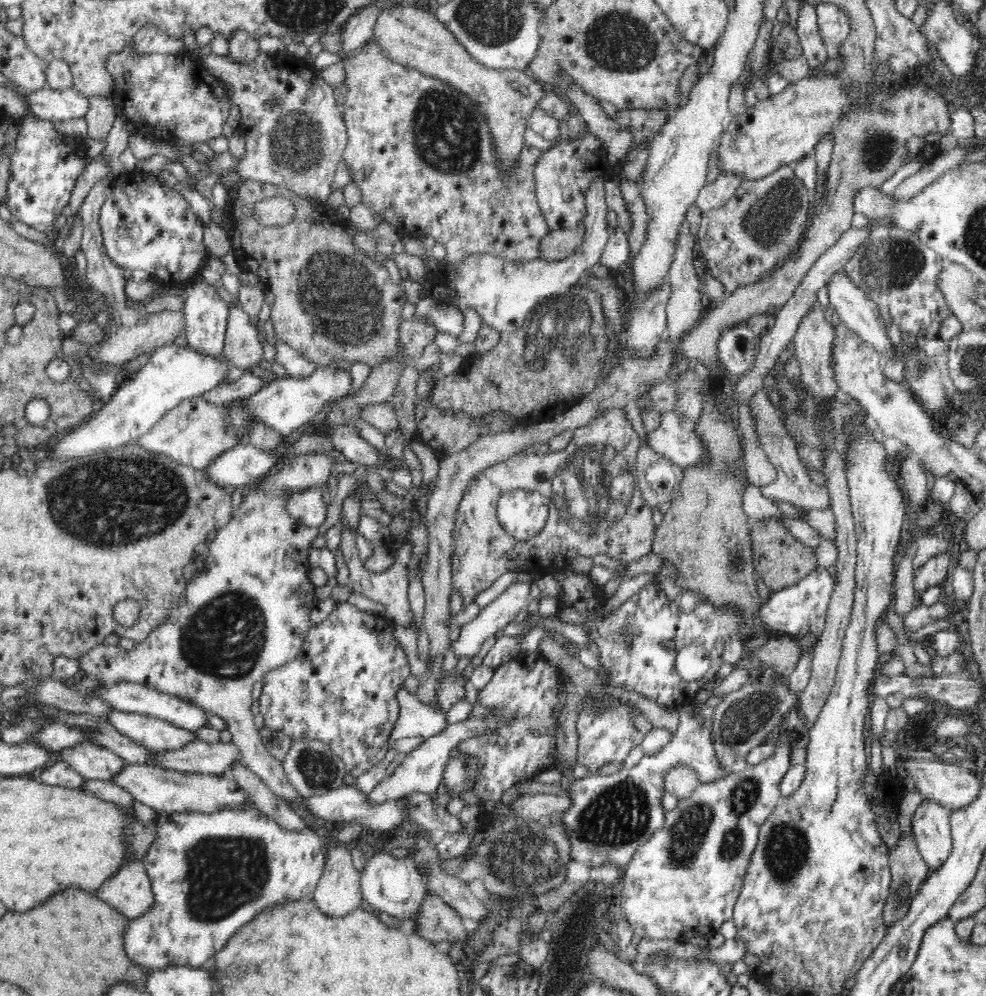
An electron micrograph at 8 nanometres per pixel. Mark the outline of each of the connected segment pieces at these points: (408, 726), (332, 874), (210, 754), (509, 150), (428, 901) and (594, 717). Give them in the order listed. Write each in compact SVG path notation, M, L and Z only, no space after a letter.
M402 686L397 690L399 717L392 729L390 738L414 738L421 736L424 739L437 735L447 726L446 712L435 711L430 705L422 703L416 694L410 693Z
M332 845L321 880L311 896L328 917L339 917L360 907L361 872L356 870L349 846Z
M194 741L188 746L182 746L180 750L153 752L154 765L162 769L178 770L184 773L199 773L208 775L225 775L228 769L232 768L234 764L242 762L242 755L238 751L238 747L234 745L233 741L229 743L216 742L212 745L209 742Z
M393 6L378 15L370 40L384 50L385 57L402 66L410 66L428 77L442 80L486 110L490 118L489 132L494 134L493 146L498 146L497 158L502 158L501 170L510 170L514 158L525 144L524 131L530 115L538 108L542 95L550 91L518 69L492 69L479 63L457 41L457 38L433 15L432 8L418 6Z
M438 896L424 898L415 924L417 934L434 943L441 940L457 943L471 934L462 925L461 916Z
M612 697L608 699L607 709L603 713L598 713L594 707L584 707L579 713L576 727L582 749L578 759L591 774L598 774L599 768L607 764L623 763L629 752L642 743L645 736L642 735L642 731L638 731L638 727L630 719L630 710L633 709L632 703L622 703Z

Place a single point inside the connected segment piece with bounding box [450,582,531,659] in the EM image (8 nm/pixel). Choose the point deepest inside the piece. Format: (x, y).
(506, 608)

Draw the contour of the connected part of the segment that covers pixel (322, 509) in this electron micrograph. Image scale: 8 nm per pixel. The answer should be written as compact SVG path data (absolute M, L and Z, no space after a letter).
M310 487L292 491L285 500L285 509L292 518L310 528L318 528L326 518L326 503L322 499L322 487Z

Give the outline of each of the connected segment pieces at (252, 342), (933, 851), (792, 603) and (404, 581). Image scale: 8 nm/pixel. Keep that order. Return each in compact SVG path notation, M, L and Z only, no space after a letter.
M240 302L229 308L227 332L223 352L229 362L240 370L249 370L260 366L264 355L262 344L258 338L257 330L251 324L251 319Z
M924 800L912 816L914 841L931 871L950 856L953 847L950 818L951 811L934 800Z
M817 567L808 576L802 578L797 585L771 591L768 600L761 602L757 610L757 614L760 614L761 626L764 626L770 636L776 632L784 632L795 637L808 633L819 636L825 629L829 602L836 586L837 579L828 573L828 569Z
M344 523L340 546L344 555L344 561L348 566L349 578L353 582L351 592L359 593L382 604L384 606L384 616L396 626L406 625L406 627L411 627L415 625L415 622L413 622L413 610L408 600L409 577L407 576L408 571L406 566L410 563L412 550L409 538L406 537L404 544L397 549L395 562L392 563L390 568L382 572L370 572L363 567L363 562L360 560L360 552L358 552L358 548L356 547L356 537L357 534L350 531L350 528L346 527Z

